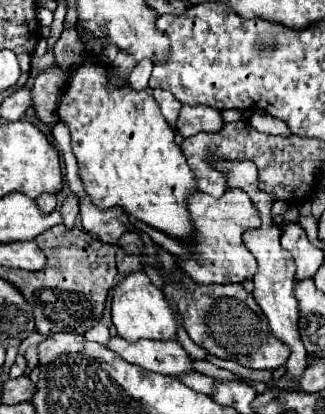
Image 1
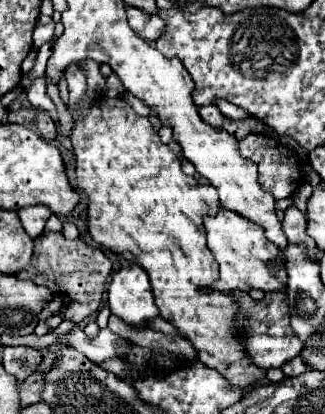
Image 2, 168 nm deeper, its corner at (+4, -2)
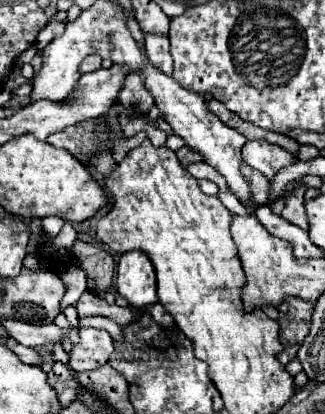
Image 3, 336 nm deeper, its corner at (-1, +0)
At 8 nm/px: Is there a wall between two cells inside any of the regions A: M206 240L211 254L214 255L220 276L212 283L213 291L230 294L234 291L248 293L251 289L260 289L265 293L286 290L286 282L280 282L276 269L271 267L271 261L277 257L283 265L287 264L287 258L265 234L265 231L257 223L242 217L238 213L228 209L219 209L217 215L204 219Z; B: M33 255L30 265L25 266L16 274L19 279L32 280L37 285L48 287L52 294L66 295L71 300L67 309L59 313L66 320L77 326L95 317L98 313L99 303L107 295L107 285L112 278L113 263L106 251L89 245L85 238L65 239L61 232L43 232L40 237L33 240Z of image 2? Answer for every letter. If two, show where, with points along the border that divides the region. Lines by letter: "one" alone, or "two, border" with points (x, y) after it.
A: one
B: one

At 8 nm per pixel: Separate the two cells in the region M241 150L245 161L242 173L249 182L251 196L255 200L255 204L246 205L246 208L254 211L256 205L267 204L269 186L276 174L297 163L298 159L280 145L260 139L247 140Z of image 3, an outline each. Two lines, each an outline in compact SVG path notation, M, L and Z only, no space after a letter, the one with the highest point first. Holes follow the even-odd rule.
M247 140L241 150L245 164L262 173L269 183L274 181L280 170L298 161L290 151L266 140Z
M248 164L243 165L242 173L249 182L251 196L253 196L255 200L255 204L246 205L246 208L254 211L256 205L261 206L267 204L267 195L271 183L269 183L268 179L266 179L262 173L255 171L255 169L252 169Z

